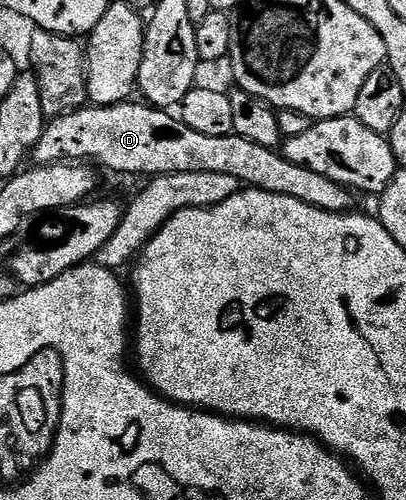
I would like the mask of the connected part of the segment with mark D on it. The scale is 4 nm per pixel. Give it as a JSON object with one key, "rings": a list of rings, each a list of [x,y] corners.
{"rings":[[[125,101],[112,107],[85,105],[79,111],[71,111],[69,115],[55,116],[44,128],[34,159],[40,165],[91,161],[93,164],[101,163],[120,175],[146,175],[145,177],[224,173],[236,177],[245,188],[294,197],[323,211],[347,212],[354,198],[349,188],[322,173],[314,173],[302,165],[294,165],[279,150],[254,145],[254,141],[246,141],[235,133],[222,137],[206,137],[206,133],[197,133],[195,129],[190,129],[190,125],[186,125],[175,114],[140,101]]]}

